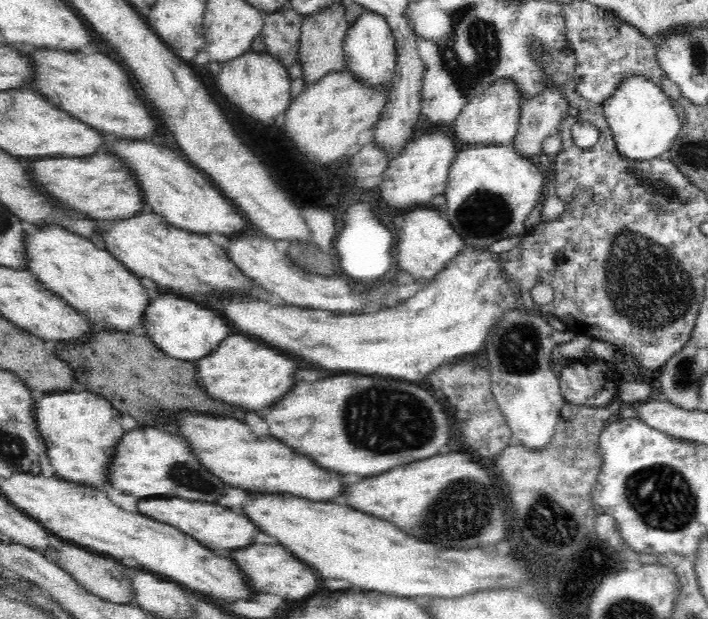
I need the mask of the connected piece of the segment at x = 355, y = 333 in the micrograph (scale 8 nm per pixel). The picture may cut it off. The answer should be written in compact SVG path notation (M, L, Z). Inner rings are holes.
M466 247L460 251L446 266L436 274L432 281L423 285L417 294L406 304L396 308L384 308L374 314L334 314L326 310L302 309L299 307L273 303L264 300L208 300L212 310L220 314L233 325L234 332L250 332L250 336L257 340L265 341L280 351L292 353L293 356L306 360L312 368L326 368L330 366L332 374L360 374L364 376L380 376L406 382L418 382L438 370L440 366L462 358L464 354L481 350L483 340L487 333L504 312L502 308L510 308L510 304L518 306L513 290L508 285L508 280L502 274L498 264L499 256L496 253L481 247Z

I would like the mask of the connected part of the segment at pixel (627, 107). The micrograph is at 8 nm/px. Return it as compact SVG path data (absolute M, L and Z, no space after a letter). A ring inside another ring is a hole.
M636 73L627 77L626 80L620 81L618 88L602 102L601 106L617 144L618 152L622 154L622 157L629 158L630 161L650 161L654 157L662 158L663 153L670 150L673 140L681 129L681 117L678 116L673 101L665 92L662 92L660 85L655 81L648 80L641 73Z

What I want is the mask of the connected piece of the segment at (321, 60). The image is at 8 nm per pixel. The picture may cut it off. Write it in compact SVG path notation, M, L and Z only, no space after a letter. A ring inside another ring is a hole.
M332 2L332 6L319 7L314 13L302 18L301 43L297 60L301 64L301 78L305 86L314 84L332 70L343 69L346 64L343 46L349 25L344 20L344 6L338 8L335 4L336 2Z

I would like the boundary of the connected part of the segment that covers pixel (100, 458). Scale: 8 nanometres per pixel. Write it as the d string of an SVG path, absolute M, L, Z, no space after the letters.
M77 388L66 392L54 391L42 393L32 390L36 399L36 419L38 429L48 445L49 462L56 470L56 476L60 479L70 481L79 485L86 485L85 482L96 484L110 484L110 466L114 462L114 454L121 446L121 440L125 438L124 429L120 425L122 413L113 407L104 397L98 396L90 391L80 391Z

